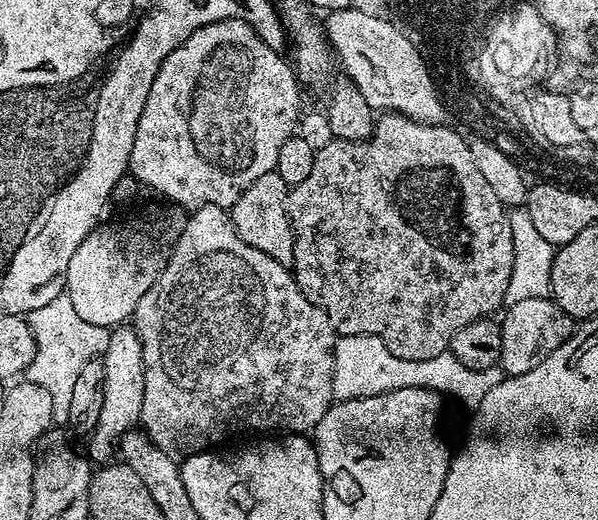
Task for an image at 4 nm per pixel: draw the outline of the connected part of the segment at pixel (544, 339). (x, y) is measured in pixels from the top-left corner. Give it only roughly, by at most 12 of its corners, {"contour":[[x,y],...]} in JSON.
{"contour":[[522,299],[499,321],[511,377],[543,363],[575,328],[553,302]]}

